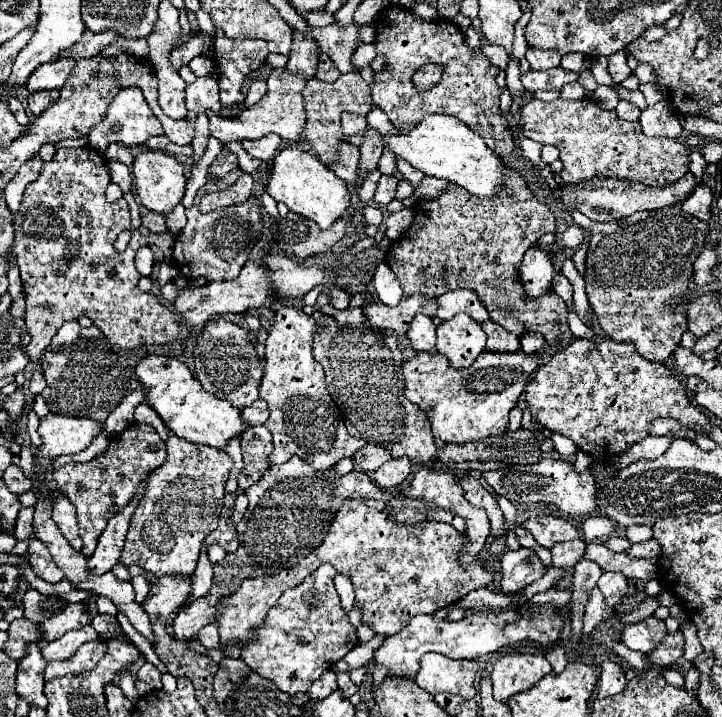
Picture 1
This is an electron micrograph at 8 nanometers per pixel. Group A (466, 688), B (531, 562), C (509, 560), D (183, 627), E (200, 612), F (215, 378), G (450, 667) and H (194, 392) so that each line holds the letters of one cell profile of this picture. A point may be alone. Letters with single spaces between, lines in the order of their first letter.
A G
B C
D E
F
H

